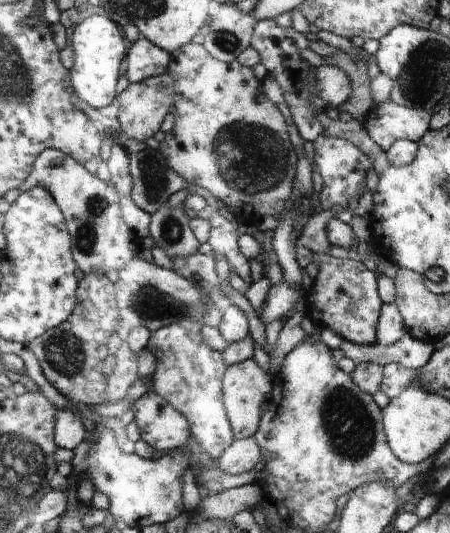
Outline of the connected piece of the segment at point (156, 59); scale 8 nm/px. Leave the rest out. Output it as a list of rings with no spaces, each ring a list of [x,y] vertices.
[[[141,37],[137,43],[133,43],[129,55],[127,55],[127,73],[125,77],[129,83],[141,83],[151,77],[159,77],[169,71],[171,67],[171,53],[149,41],[147,37]]]

